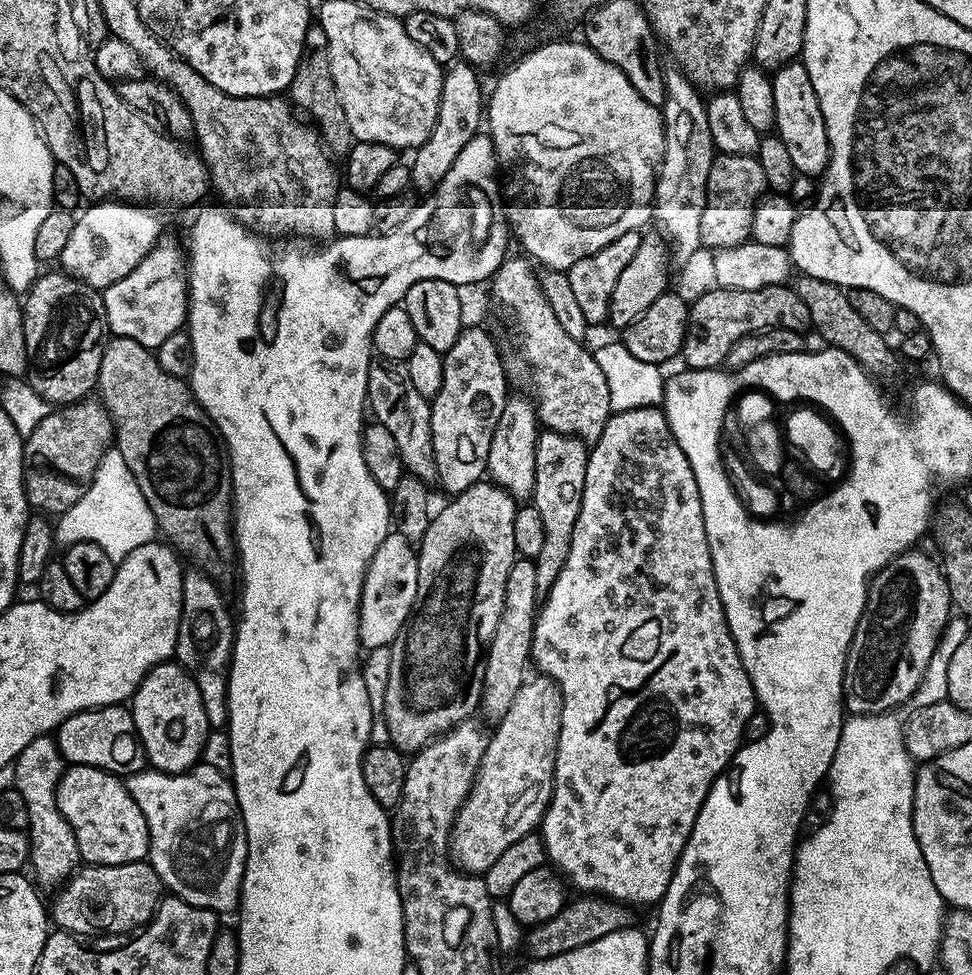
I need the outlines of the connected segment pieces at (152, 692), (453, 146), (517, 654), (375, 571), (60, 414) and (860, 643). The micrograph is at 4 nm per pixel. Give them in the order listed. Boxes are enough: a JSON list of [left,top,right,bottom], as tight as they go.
[[130,662,210,772],[411,62,486,193],[478,558,540,726],[360,530,418,649],[24,398,114,518],[844,550,954,716]]

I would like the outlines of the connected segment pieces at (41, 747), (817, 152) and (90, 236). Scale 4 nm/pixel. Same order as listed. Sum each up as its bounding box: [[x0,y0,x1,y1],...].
[[14,735,82,889],[771,62,828,177],[58,202,161,290]]

